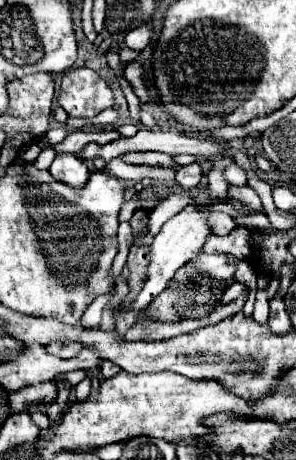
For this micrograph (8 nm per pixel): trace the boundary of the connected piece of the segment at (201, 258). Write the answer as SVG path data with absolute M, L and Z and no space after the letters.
M200 253L194 261L190 261L190 265L194 265L200 273L214 279L222 279L222 281L232 281L236 273L236 261L226 255Z

